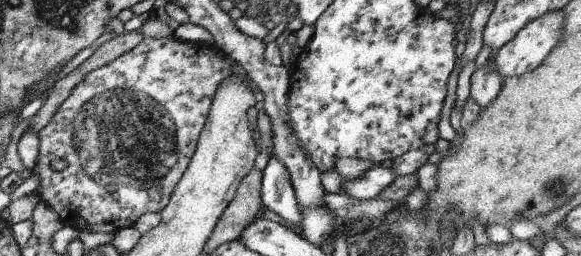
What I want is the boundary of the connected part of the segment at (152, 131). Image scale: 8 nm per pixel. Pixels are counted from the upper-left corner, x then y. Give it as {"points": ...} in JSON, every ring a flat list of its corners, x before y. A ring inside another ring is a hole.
{"points":[[171,36,164,38,143,38,133,49,122,53,109,63,94,69,83,76,83,79,73,87,69,95,59,104,51,119,38,131,39,147,37,159,32,170,39,178,35,193,40,201,45,202,55,213,62,225,90,232,114,234,119,229,133,226,143,213,157,213,167,205,175,184,184,172,189,158,195,149,199,132,202,130,207,112,210,109,215,88,223,78,232,74,229,68,229,57,223,55,217,48,203,42,182,42]]}

